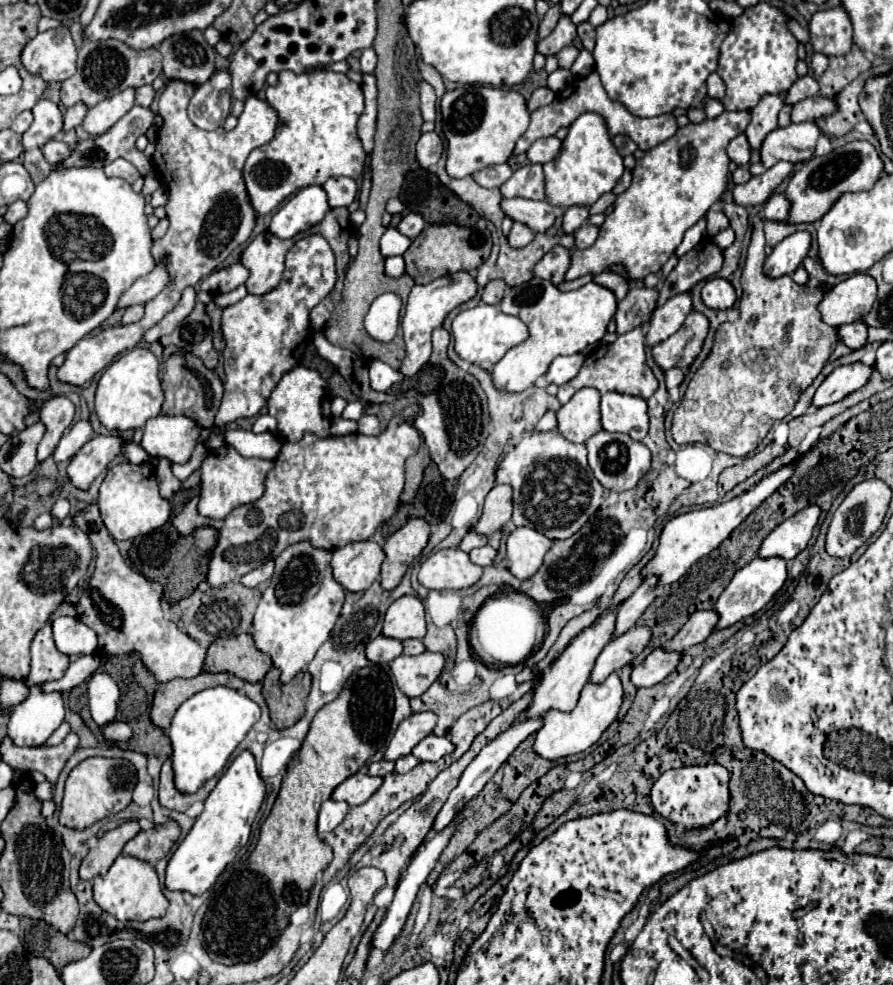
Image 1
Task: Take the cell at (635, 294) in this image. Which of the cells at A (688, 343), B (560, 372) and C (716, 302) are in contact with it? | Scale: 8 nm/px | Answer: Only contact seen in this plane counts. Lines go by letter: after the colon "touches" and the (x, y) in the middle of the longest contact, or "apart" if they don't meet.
A: apart
B: apart
C: apart

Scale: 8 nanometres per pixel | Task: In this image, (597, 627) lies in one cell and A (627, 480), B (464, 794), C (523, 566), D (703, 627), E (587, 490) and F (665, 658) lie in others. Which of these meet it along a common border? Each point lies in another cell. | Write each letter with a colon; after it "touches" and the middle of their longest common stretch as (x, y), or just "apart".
A: apart
B: touches (531, 718)
C: apart
D: apart
E: apart
F: apart

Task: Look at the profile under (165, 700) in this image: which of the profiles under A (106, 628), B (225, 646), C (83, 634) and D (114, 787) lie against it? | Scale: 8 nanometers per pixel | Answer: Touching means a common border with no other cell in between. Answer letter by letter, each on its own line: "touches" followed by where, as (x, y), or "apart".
A: touches (181, 677)
B: touches (227, 672)
C: apart
D: apart

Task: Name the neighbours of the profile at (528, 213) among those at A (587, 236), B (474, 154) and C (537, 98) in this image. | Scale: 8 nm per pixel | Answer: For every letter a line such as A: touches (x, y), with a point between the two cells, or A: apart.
A: apart
B: apart
C: apart

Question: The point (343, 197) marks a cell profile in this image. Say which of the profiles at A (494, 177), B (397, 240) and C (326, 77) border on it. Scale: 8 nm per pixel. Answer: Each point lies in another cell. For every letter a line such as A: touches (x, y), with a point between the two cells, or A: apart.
A: apart
B: apart
C: touches (341, 175)

